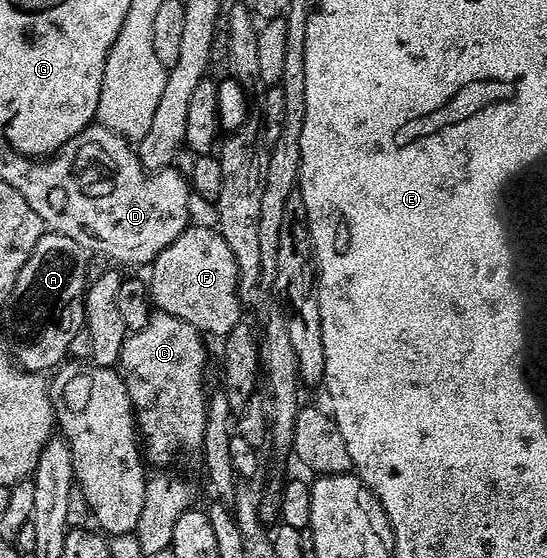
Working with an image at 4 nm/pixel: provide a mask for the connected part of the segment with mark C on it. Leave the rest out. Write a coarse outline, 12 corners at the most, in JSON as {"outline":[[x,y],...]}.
{"outline":[[155,310],[116,367],[147,464],[201,448],[203,332]]}

